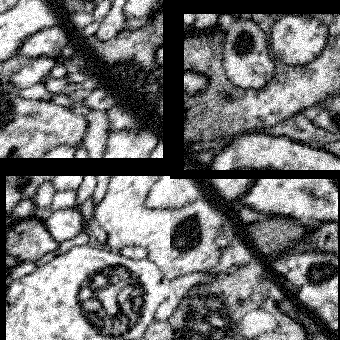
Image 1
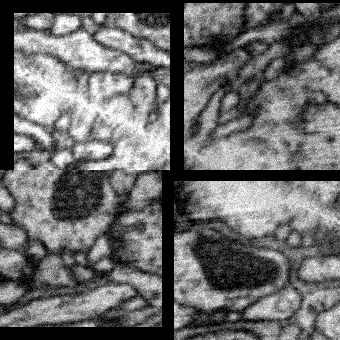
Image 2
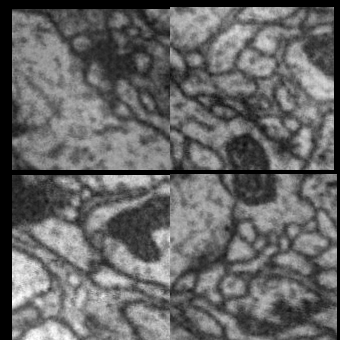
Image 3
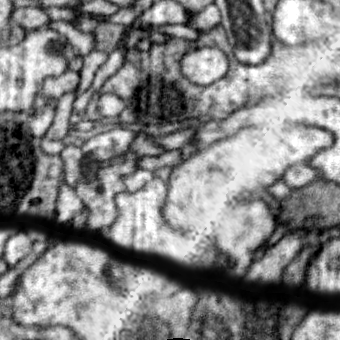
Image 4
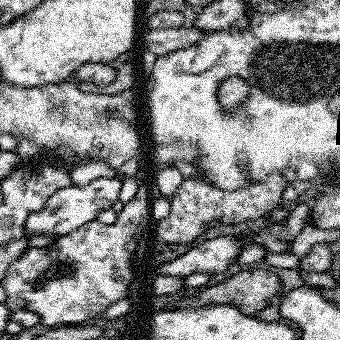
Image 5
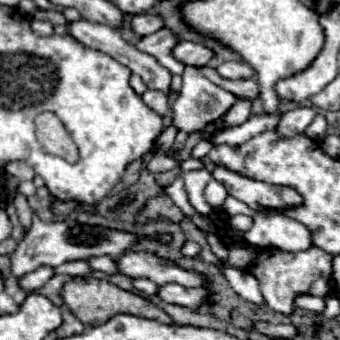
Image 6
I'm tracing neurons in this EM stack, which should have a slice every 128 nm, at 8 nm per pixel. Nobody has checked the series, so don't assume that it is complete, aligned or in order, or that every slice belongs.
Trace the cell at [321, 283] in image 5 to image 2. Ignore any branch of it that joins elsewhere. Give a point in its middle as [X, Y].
[280, 307]

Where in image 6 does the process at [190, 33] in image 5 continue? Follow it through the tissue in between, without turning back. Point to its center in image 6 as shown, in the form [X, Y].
[158, 45]

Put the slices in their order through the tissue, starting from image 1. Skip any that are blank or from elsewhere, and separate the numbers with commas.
1, 4, 3, 2, 6, 5

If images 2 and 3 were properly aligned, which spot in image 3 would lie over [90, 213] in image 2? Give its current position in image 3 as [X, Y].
[248, 206]

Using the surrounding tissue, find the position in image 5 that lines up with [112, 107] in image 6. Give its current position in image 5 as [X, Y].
[178, 102]

